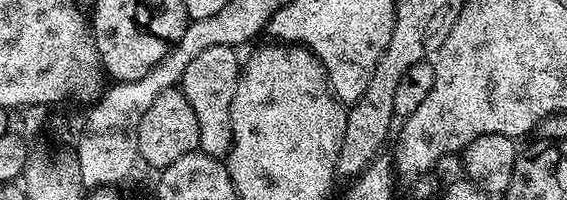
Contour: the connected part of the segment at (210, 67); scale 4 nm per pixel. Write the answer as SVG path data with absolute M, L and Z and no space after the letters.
M232 46L208 48L191 61L179 83L187 100L191 100L191 108L195 108L195 116L199 120L199 150L211 158L228 159L229 149L233 146L231 100L235 100L237 79L243 69L242 63L237 63L237 54Z

